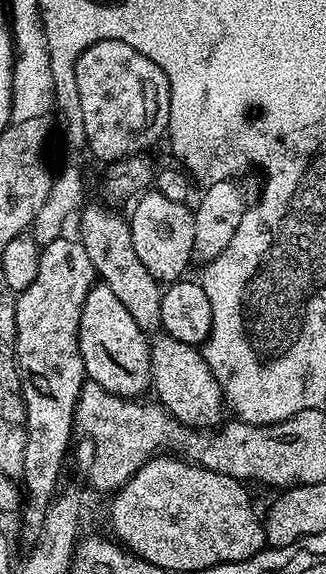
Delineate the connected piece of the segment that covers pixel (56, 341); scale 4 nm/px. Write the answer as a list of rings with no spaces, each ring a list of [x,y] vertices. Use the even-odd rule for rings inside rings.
[[[61,238],[41,247],[38,274],[16,298],[16,365],[26,406],[24,503],[20,518],[24,520],[22,538],[28,546],[41,536],[44,515],[57,491],[64,454],[74,440],[78,394],[86,379],[78,331],[80,311],[98,277],[84,245],[79,239],[68,239]]]

